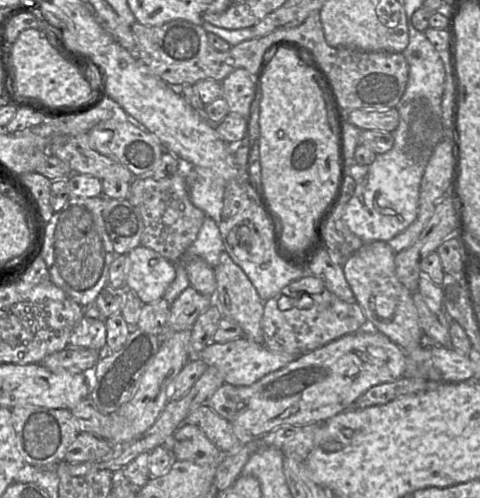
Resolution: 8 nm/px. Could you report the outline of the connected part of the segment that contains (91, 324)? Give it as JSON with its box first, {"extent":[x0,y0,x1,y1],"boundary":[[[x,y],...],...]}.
{"extent":[69,315,106,353],"boundary":[[[85,315],[75,326],[70,336],[69,346],[94,349],[104,353],[106,337],[105,320],[97,316]]]}

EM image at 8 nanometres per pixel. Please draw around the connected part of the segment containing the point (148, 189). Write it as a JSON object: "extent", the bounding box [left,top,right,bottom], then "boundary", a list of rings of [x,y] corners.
{"extent":[127,171,206,263],"boundary":[[[183,171],[162,180],[155,180],[152,177],[135,178],[129,183],[127,197],[127,200],[139,210],[144,223],[140,244],[175,263],[180,261],[195,241],[206,218],[206,215],[189,199]]]}

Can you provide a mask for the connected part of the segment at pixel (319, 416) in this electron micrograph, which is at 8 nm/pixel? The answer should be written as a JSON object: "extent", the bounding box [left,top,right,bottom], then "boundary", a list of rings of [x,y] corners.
{"extent":[232,331,407,443],"boundary":[[[357,331],[334,340],[316,350],[300,355],[285,367],[271,372],[255,383],[239,386],[237,393],[243,409],[232,421],[240,443],[252,442],[284,426],[303,426],[325,421],[353,407],[355,401],[370,388],[403,377],[407,355],[393,341],[377,331]]]}

